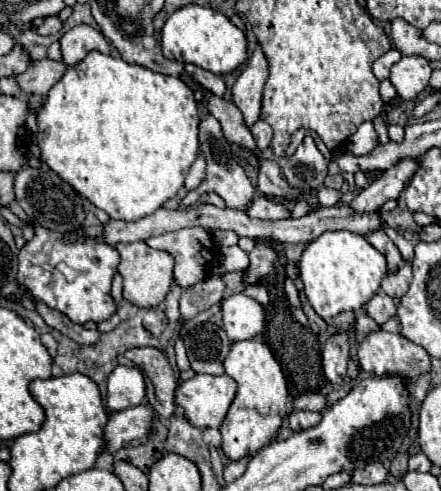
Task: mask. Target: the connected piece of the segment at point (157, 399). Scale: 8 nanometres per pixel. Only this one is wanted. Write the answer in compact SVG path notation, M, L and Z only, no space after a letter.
M132 348L126 350L124 356L132 360L136 366L140 366L144 376L150 380L146 394L150 406L156 410L158 416L170 418L176 408L174 390L178 382L164 352L158 348Z

